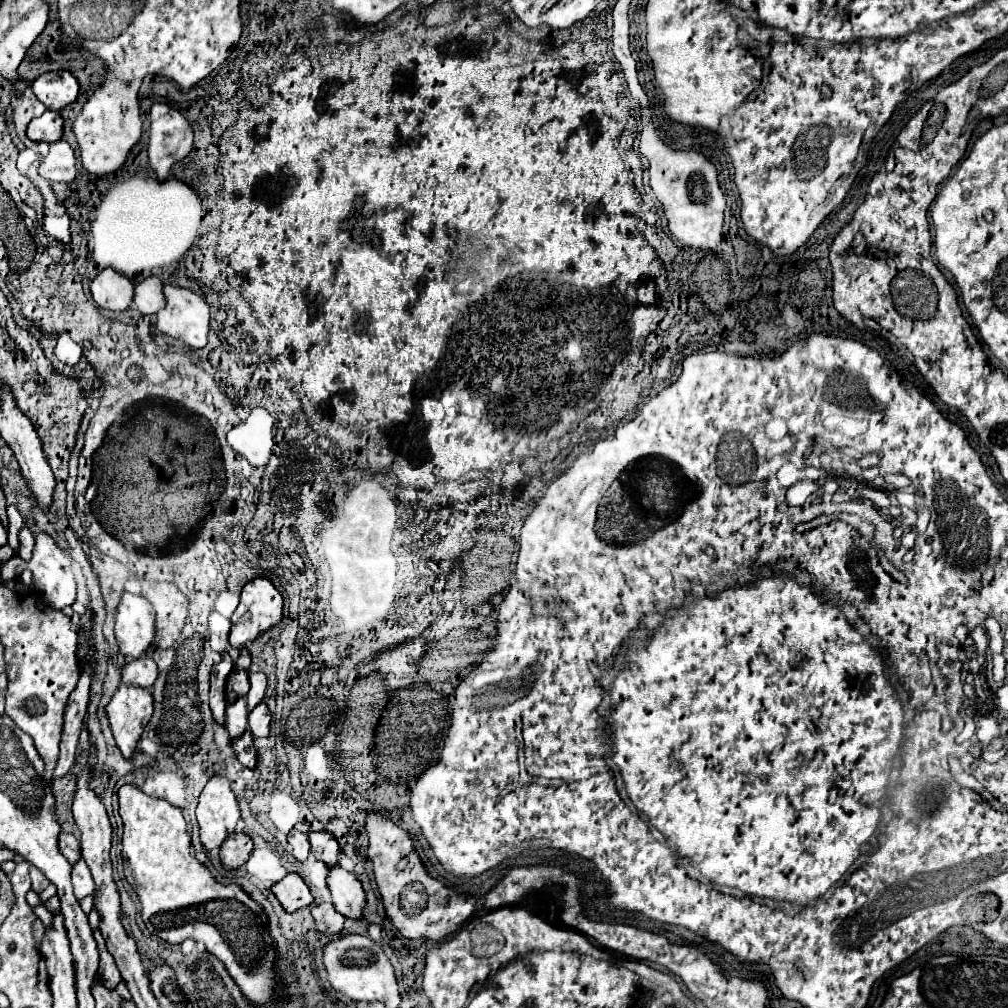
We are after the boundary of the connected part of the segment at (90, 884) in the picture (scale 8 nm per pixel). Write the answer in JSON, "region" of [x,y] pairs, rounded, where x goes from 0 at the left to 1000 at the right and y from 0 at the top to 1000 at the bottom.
{"region":[[[80,851],[74,859],[72,859],[72,881],[74,881],[74,891],[80,895],[84,889],[92,889],[94,883],[94,875],[88,867],[88,861],[84,857],[84,853]]]}

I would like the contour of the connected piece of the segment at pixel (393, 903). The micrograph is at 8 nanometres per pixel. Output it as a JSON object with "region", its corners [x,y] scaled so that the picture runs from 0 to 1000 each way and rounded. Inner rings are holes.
{"region":[[[366,806],[362,810],[362,825],[366,829],[364,847],[370,855],[370,869],[376,879],[382,903],[402,931],[438,933],[451,925],[471,905],[469,889],[455,887],[451,883],[447,885],[447,881],[426,869],[416,845],[410,841],[408,829],[390,813],[376,806]]]}

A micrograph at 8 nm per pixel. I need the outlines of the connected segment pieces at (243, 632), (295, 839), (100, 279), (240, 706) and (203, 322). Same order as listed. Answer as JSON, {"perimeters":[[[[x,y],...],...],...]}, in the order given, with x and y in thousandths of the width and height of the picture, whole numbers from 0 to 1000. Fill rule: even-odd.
{"perimeters":[[[[251,573],[241,581],[235,605],[229,611],[227,639],[241,643],[275,621],[281,613],[281,591],[267,573]]],[[[291,821],[291,823],[287,825],[285,833],[287,833],[289,841],[291,841],[291,849],[293,849],[297,855],[305,853],[307,845],[309,845],[309,839],[307,839],[307,831],[305,831],[305,827],[301,827],[301,825],[297,825],[297,823]]],[[[112,266],[100,268],[90,280],[92,298],[106,308],[128,306],[132,300],[132,288],[134,288],[134,282],[126,274],[114,270]]],[[[237,692],[233,698],[225,698],[225,724],[227,724],[227,730],[229,732],[239,732],[239,728],[243,728],[245,724],[245,716],[243,712],[247,710],[247,704],[245,704],[245,696],[243,692]]],[[[164,284],[166,302],[156,310],[156,325],[189,345],[201,345],[207,331],[207,304],[186,286]]]]}

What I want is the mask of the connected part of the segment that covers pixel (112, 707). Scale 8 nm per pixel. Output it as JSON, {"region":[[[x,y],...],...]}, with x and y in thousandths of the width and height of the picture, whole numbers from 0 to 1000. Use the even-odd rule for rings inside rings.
{"region":[[[120,679],[104,704],[108,708],[110,724],[120,748],[130,752],[146,716],[152,710],[150,687],[138,681]]]}

